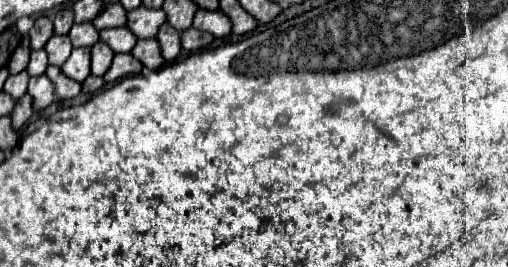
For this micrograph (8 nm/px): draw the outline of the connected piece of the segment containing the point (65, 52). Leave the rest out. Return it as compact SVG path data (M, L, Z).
M54 35L50 37L50 41L46 43L46 53L48 53L48 61L50 65L56 65L56 67L62 67L62 63L70 57L72 53L72 43L70 43L70 37L68 35Z

